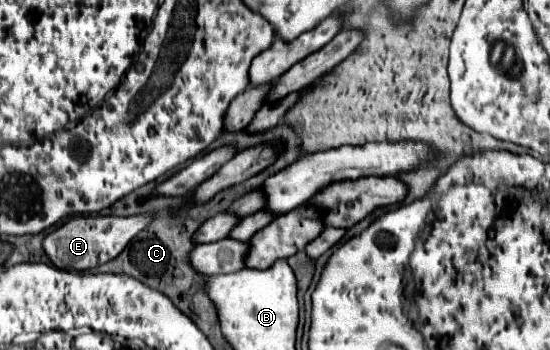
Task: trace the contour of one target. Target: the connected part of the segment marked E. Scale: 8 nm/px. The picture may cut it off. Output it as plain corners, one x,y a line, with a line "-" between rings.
143,213
143,215
131,215
131,217
115,217
115,215
81,215
71,221
67,221
63,227
55,229
49,233
43,241
45,253
53,261
55,267
67,269
67,271
85,271
93,269
105,261
115,259
125,245
139,233
143,231
149,223
153,221
153,215

